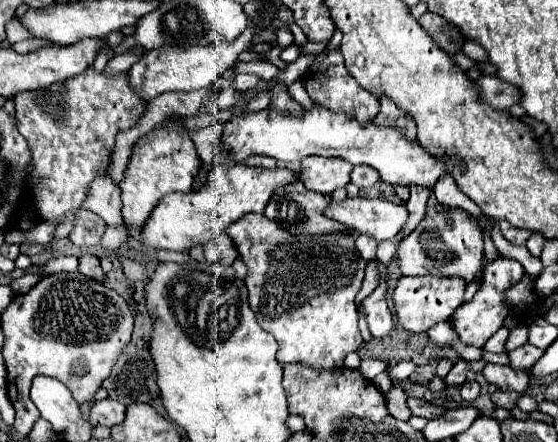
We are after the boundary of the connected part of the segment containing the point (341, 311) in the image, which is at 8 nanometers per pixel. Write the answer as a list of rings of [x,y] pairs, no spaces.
[[[247,213],[227,227],[227,235],[237,245],[241,259],[247,265],[245,285],[249,289],[249,305],[255,313],[257,323],[269,331],[279,343],[277,361],[281,365],[303,363],[317,371],[333,371],[343,367],[347,353],[357,351],[363,343],[357,327],[357,305],[355,297],[361,291],[365,261],[355,249],[351,235],[317,235],[317,237],[293,237],[281,231],[277,223],[267,219],[263,213]]]

